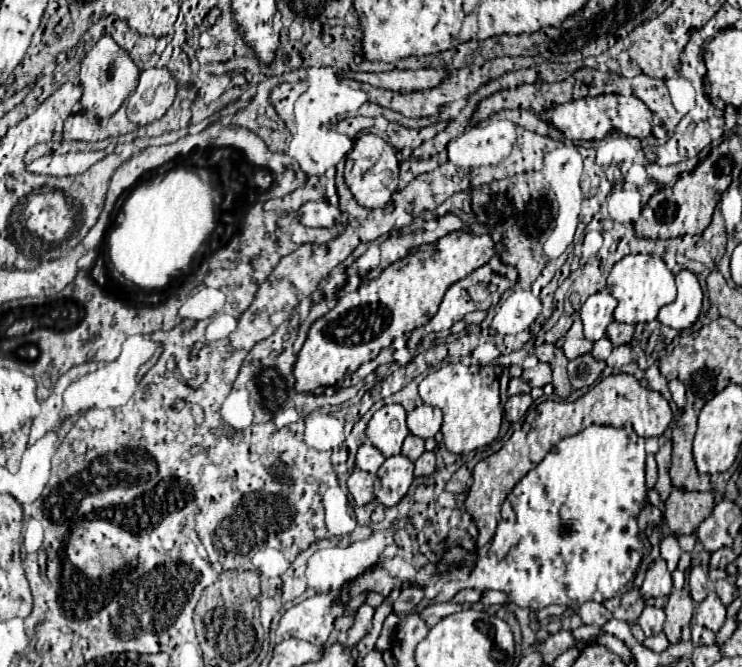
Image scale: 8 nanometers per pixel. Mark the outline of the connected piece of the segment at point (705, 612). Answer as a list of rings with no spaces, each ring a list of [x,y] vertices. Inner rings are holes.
[[[710,593],[696,609],[696,623],[716,633],[724,625],[724,621],[726,621],[726,607],[722,605],[720,597],[716,597],[716,593]]]

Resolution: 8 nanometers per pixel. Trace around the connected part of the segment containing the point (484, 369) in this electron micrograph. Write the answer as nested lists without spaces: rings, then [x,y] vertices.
[[[450,363],[430,371],[420,383],[420,397],[426,405],[440,407],[444,413],[442,435],[450,453],[462,455],[490,445],[500,433],[502,405],[498,389],[498,373],[494,365],[462,365]]]

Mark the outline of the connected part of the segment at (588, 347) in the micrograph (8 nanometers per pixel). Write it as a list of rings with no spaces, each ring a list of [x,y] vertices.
[[[576,319],[574,325],[570,327],[570,331],[566,333],[566,341],[562,345],[562,351],[568,359],[576,359],[576,357],[592,351],[592,343],[582,333],[582,321],[580,319]]]

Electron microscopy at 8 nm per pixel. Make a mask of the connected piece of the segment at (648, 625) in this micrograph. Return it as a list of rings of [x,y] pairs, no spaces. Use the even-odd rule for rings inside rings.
[[[644,607],[640,619],[638,619],[638,625],[642,627],[642,631],[646,633],[646,637],[652,637],[656,633],[662,631],[662,625],[664,625],[664,609],[658,609],[658,607]]]

